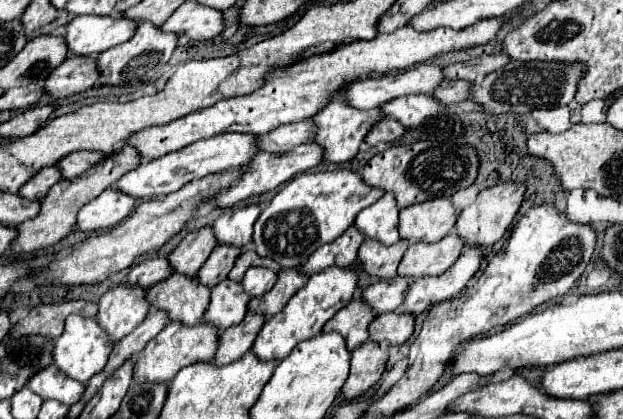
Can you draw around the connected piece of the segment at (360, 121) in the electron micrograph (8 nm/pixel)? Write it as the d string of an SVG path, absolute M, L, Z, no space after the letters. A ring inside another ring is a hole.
M331 100L313 118L313 122L317 126L313 142L319 144L319 146L323 146L323 152L325 152L323 160L329 160L329 162L335 162L335 164L347 162L347 160L351 160L359 152L359 144L363 142L363 138L369 132L369 128L375 122L379 122L381 118L383 116L381 116L381 112L377 108L373 108L373 110L355 110L355 108L347 106L343 100Z

